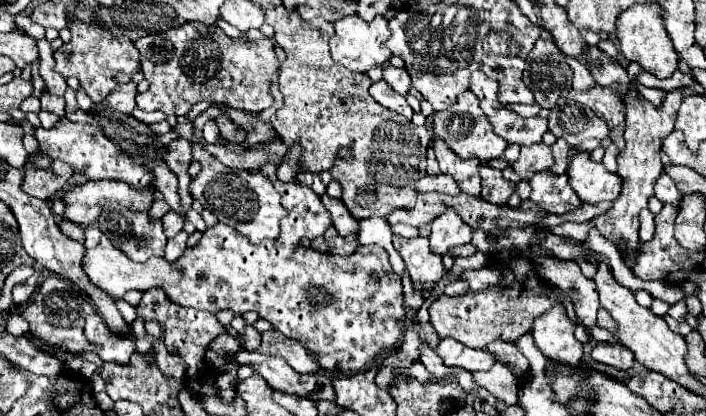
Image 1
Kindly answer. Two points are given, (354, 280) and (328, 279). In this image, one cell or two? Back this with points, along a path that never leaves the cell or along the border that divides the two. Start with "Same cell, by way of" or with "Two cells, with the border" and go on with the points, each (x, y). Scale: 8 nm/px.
Same cell, by way of (340, 279)

